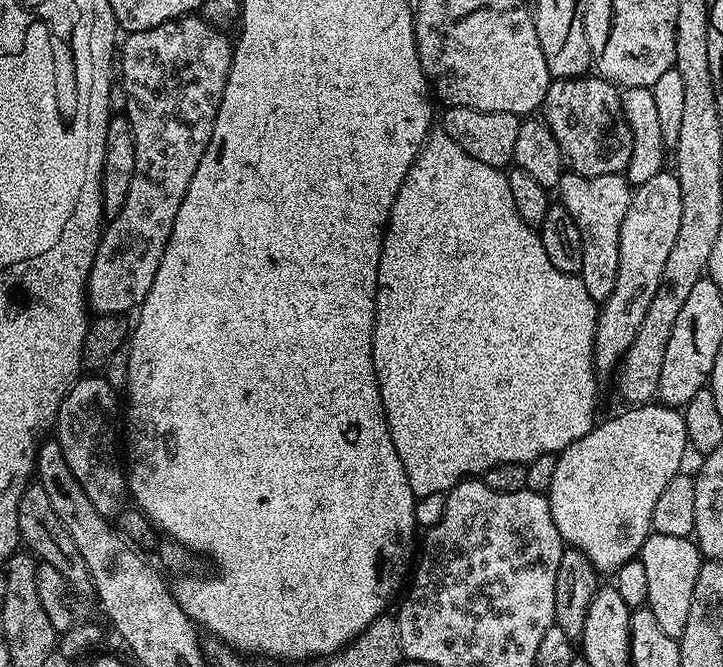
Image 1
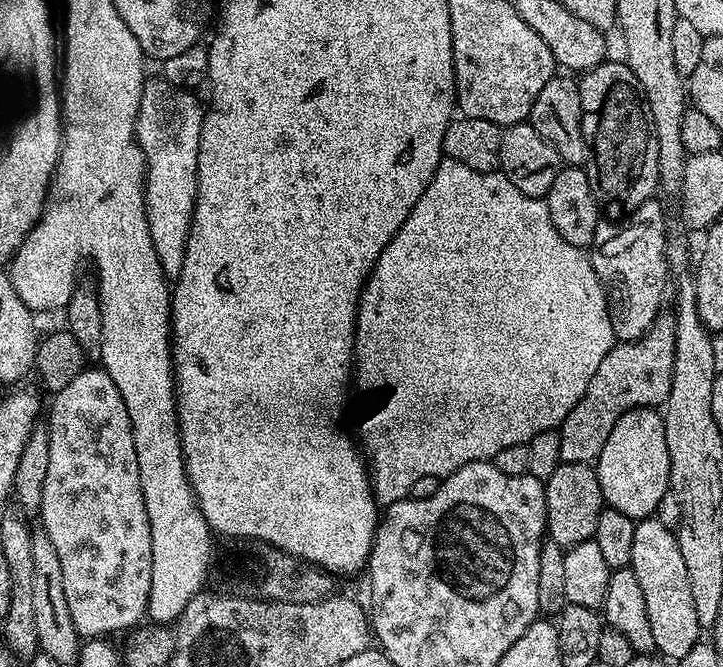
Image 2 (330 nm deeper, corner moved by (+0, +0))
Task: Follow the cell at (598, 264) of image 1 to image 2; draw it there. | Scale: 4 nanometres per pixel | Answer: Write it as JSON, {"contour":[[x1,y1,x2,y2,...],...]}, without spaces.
{"contour":[[653,198,638,206,638,210,634,210,623,222,601,219,590,245,592,265,608,298,610,326,620,342,645,336,662,311,660,303,664,300,664,287,668,284,670,273,664,208,658,201]]}

